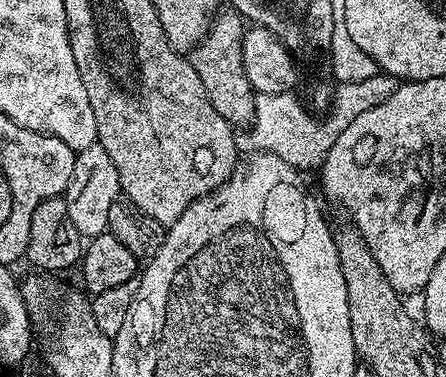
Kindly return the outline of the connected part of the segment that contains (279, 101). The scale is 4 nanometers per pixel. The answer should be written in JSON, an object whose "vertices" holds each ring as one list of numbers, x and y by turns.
{"vertices":[[382,71,371,79,364,79,357,83,336,84,335,93,333,89,329,97,327,118,324,121,318,121,310,113,312,110,306,104,303,106,295,98,294,92,258,94,255,98,255,118,246,130,247,141,251,144,252,150,277,155,295,169,306,171,315,168,316,170,322,166,329,147,333,147,337,135,341,135,341,131,345,131,345,127,349,127,349,123,353,123,357,115,369,111,369,107,377,107,377,103,385,103,385,99,393,95,396,84,396,78,389,77]]}

